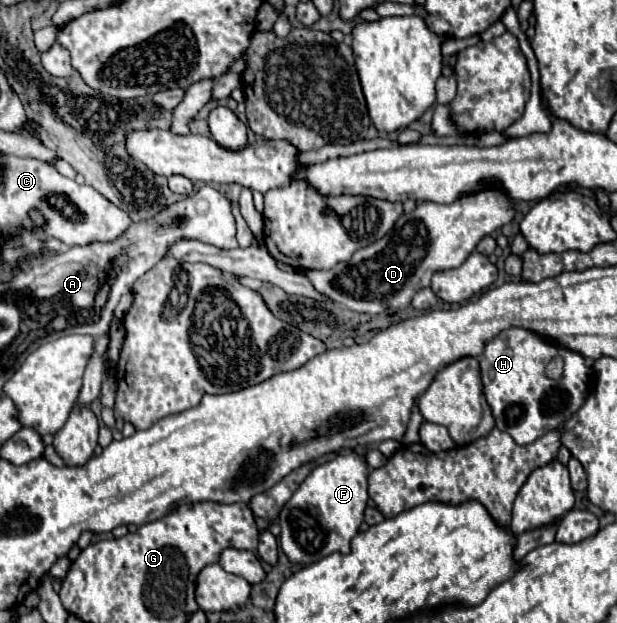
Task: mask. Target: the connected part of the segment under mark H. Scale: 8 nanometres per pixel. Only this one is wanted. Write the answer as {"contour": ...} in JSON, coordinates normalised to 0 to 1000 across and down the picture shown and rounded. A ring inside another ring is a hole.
{"contour":[[[828,525],[793,547],[776,573],[776,583],[783,631],[799,663],[802,685],[825,695],[838,714],[857,714],[877,698],[909,689],[912,679],[922,676],[955,637],[958,592],[948,586],[948,573],[848,525]],[[900,573],[912,576],[912,605],[906,608],[893,608],[883,599],[887,586]],[[825,653],[841,653],[848,669],[828,673]]]}

